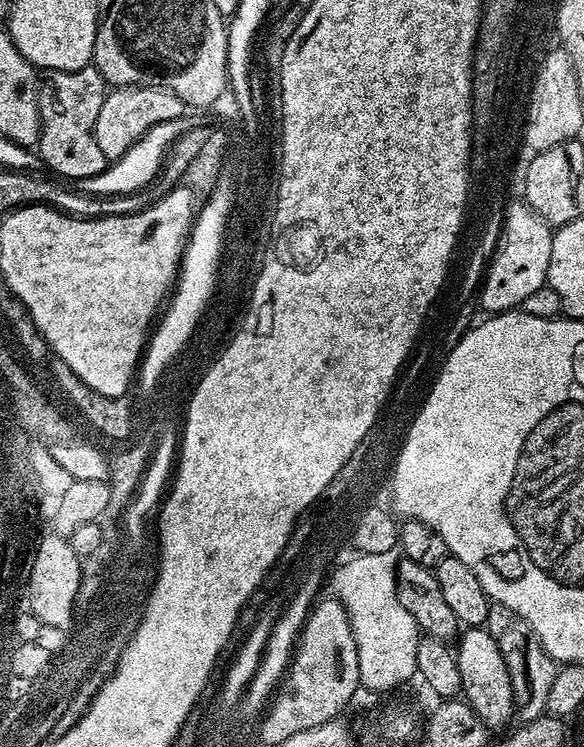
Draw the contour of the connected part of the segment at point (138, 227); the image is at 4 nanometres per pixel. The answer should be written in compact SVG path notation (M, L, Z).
M177 186L165 194L157 204L151 204L150 207L135 212L132 219L120 220L115 214L109 214L109 216L100 216L97 220L88 220L89 218L69 216L50 208L47 211L21 211L19 215L13 216L8 220L8 224L4 225L3 258L8 287L12 292L17 291L20 293L21 300L27 301L25 310L29 312L29 316L36 324L40 335L56 352L58 358L68 365L69 370L73 371L74 374L78 374L78 378L82 378L82 382L87 382L90 378L96 378L96 356L134 356L134 354L142 354L145 351L146 337L150 332L148 323L151 322L156 307L160 303L162 303L161 305L165 303L164 268L174 267L174 271L168 271L166 276L171 282L175 281L178 276L175 268L179 265L186 251L186 241L190 236L193 213L194 203L191 190L185 186Z

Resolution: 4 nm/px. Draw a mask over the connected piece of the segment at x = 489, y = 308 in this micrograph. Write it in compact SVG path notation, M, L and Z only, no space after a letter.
M527 202L519 203L507 205L499 247L491 256L478 292L480 304L488 314L519 309L534 290L545 287L548 279L553 229Z

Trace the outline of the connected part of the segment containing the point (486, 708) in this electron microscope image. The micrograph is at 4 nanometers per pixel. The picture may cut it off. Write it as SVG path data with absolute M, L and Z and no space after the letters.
M465 627L458 637L454 651L458 662L458 674L462 677L460 691L479 720L490 730L510 723L512 716L514 720L516 699L510 674L506 670L506 658L502 658L502 650L498 650L498 642L494 642L487 627Z

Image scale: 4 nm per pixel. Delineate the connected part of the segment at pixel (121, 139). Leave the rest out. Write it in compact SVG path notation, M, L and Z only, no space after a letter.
M154 85L113 87L105 95L102 110L98 110L98 122L94 126L94 138L108 161L118 160L154 126L171 119L183 117L186 105L182 98L170 89Z

